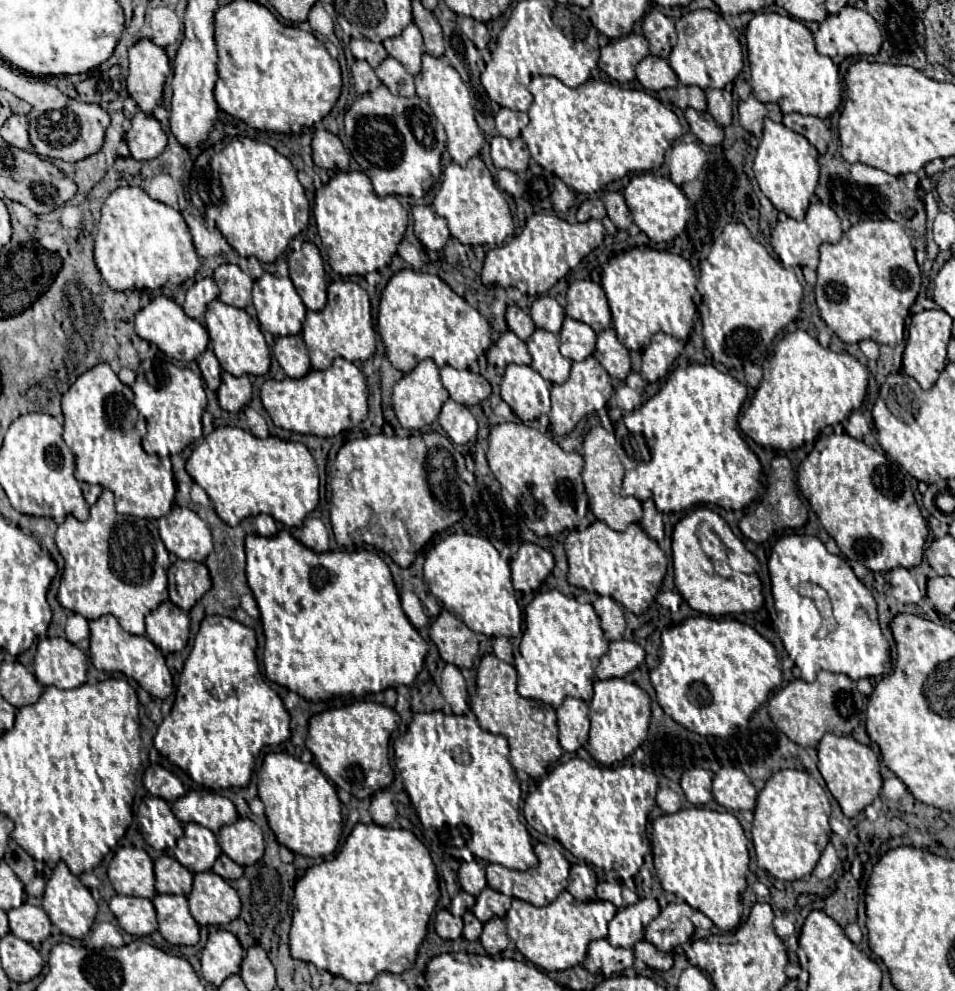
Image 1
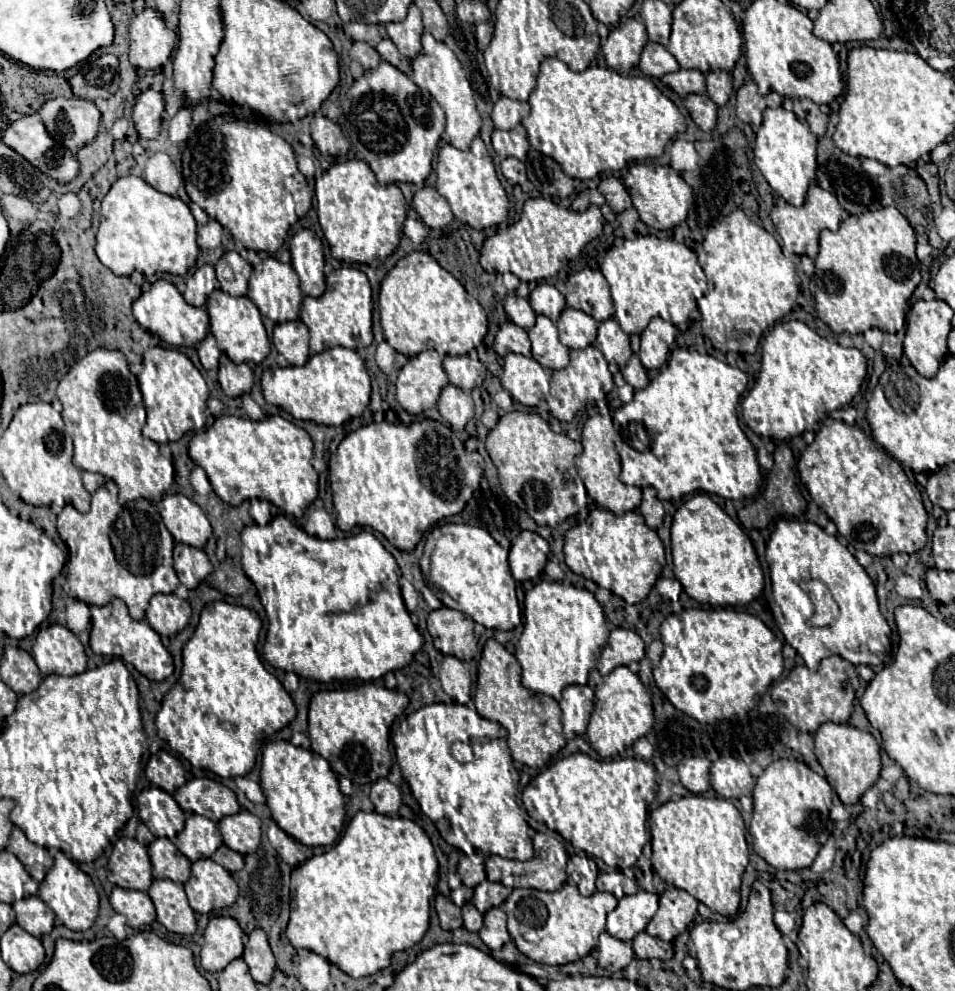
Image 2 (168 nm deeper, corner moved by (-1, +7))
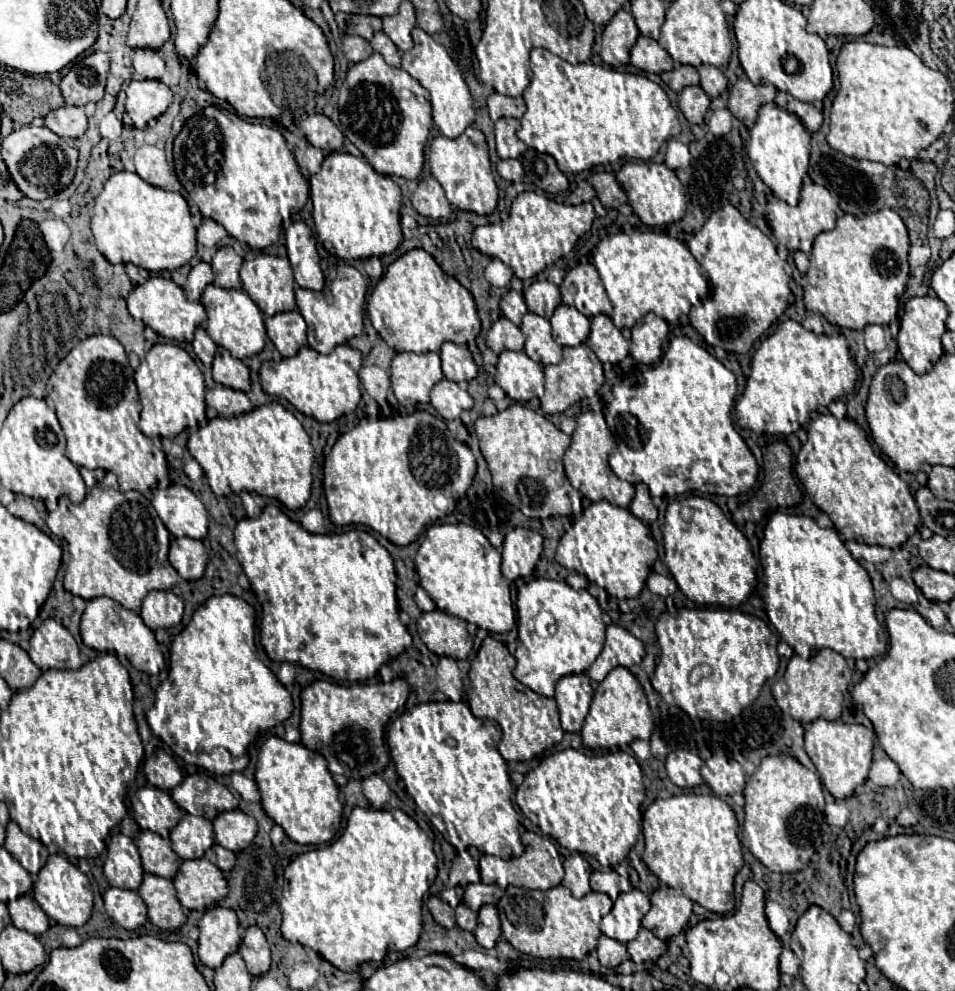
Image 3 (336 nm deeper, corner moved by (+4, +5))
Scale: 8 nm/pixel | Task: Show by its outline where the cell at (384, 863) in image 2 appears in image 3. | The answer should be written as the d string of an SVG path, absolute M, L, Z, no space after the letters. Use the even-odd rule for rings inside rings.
M355 807L347 829L325 847L295 857L285 867L285 885L279 909L285 915L281 933L287 941L311 947L323 959L343 971L353 971L365 961L383 961L389 947L399 951L413 947L421 933L421 907L437 877L437 855L427 833L403 811L379 811Z

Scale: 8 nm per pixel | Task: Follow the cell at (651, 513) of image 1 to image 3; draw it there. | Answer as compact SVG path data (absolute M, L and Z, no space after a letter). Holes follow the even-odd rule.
M645 483L635 485L635 497L633 497L631 505L629 505L629 511L637 519L641 519L645 523L653 523L657 519L657 509L655 509L655 505L651 501L651 495L649 495L649 489L647 489Z

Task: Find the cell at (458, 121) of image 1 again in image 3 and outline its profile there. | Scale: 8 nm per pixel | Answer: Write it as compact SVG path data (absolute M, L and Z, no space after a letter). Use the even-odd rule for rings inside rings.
M413 27L413 49L403 53L401 67L415 77L431 95L433 105L433 123L445 137L459 137L473 121L475 121L475 109L473 109L473 97L469 93L467 83L463 81L463 75L455 61L449 57L443 45L439 45L431 35L427 35L423 29Z

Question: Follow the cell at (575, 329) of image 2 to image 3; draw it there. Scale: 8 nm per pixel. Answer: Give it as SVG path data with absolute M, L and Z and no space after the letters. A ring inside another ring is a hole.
M559 305L551 317L553 339L559 345L581 345L589 335L589 319L569 305Z

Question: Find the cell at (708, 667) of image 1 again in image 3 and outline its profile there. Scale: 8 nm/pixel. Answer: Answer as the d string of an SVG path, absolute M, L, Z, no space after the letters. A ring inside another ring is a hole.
M683 607L675 613L663 613L657 619L655 633L661 657L651 685L667 705L675 705L691 717L731 721L755 703L763 683L775 677L779 667L779 639L765 621L737 609Z

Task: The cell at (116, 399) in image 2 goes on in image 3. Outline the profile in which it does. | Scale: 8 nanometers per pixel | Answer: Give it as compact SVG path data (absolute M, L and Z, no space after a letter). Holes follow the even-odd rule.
M95 333L95 335L87 337L85 341L81 341L77 347L73 347L65 355L65 359L57 365L57 369L51 373L51 377L47 381L47 393L49 393L51 401L55 403L55 413L57 413L57 419L61 423L61 429L67 439L65 455L75 465L87 467L87 469L101 467L105 471L111 471L117 475L121 491L135 489L141 493L145 493L147 489L153 489L157 485L157 475L168 474L169 465L161 439L147 437L137 427L141 403L139 403L137 387L133 381L133 369L129 365L123 345L115 337Z

